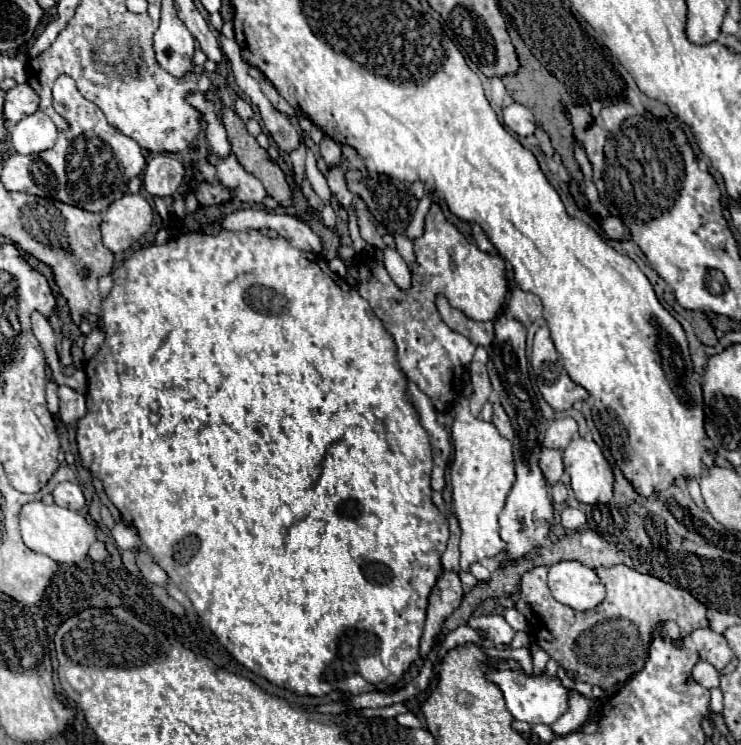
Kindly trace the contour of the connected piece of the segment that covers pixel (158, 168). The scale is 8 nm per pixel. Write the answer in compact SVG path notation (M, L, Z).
M157 156L149 160L145 174L143 174L143 186L151 196L173 196L179 186L185 180L185 168L179 160L169 156Z

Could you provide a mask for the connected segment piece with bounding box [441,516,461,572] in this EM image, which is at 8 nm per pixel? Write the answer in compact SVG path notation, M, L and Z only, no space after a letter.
M449 516L449 528L451 528L451 538L447 542L447 550L441 556L441 564L445 570L459 572L459 536L461 536L461 530L459 530L455 516Z

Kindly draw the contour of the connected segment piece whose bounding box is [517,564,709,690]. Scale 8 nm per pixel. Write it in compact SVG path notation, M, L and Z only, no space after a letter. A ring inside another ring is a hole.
M617 564L611 568L601 568L601 582L607 582L603 610L575 612L559 604L553 596L533 596L533 590L529 588L529 572L521 576L521 598L517 602L517 610L523 612L527 622L533 626L539 646L545 646L547 654L565 670L577 672L575 680L609 690L611 686L637 674L647 660L651 634L659 622L677 620L683 636L695 628L709 626L705 606L699 600L659 578ZM587 630L589 638L581 638Z

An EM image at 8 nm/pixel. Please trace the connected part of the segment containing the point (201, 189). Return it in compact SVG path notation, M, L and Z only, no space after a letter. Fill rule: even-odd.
M197 184L197 198L199 204L203 206L213 206L213 204L223 204L231 198L231 192L223 186L211 186L211 184Z

